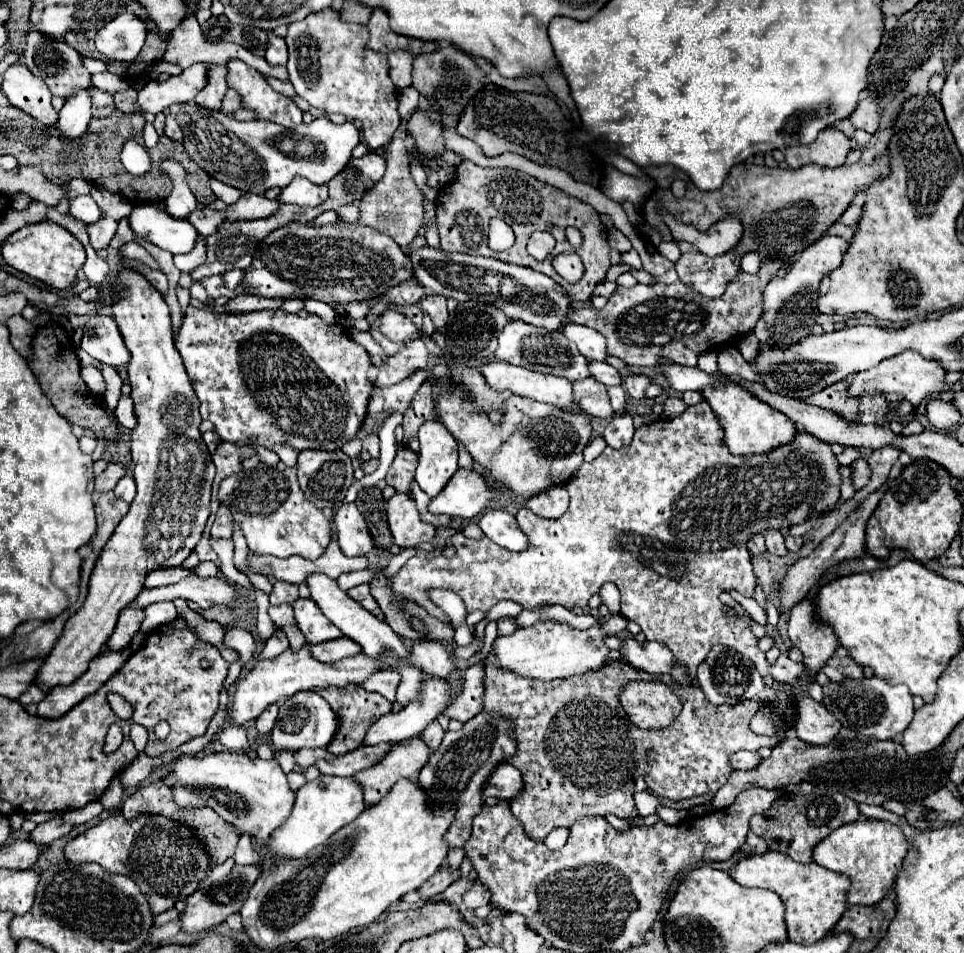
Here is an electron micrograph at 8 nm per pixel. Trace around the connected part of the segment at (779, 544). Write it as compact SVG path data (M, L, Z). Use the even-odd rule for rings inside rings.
M769 530L765 532L765 544L767 544L767 550L777 554L777 556L787 556L787 548L785 548L785 542L783 542L783 534L779 530Z

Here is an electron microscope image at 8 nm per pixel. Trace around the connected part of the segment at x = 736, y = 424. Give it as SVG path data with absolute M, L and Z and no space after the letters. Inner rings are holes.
M727 380L725 384L719 382L719 384L705 386L701 394L705 402L709 402L719 426L723 428L723 434L725 434L723 444L727 444L733 456L769 452L769 448L789 444L797 432L785 414L771 408L769 404L759 400L755 394L751 394L747 388L743 388L741 384L735 384L733 380Z

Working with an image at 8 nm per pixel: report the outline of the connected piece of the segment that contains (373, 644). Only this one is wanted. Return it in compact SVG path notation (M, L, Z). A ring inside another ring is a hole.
M309 574L305 578L305 584L309 586L311 592L311 600L321 608L321 612L351 640L355 640L357 644L361 644L363 652L367 656L379 656L379 652L383 652L383 648L391 648L391 652L395 652L395 656L403 656L403 652L407 652L405 642L389 628L389 624L385 620L379 620L377 616L373 616L371 612L367 612L359 602L355 602L351 596L347 596L347 592L343 592L337 586L337 580L331 580L325 574Z

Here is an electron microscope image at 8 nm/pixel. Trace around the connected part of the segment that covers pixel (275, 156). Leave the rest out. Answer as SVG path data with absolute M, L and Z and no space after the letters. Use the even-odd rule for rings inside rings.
M187 102L185 112L177 114L177 122L183 130L187 154L211 178L253 194L265 194L269 188L285 188L295 176L303 176L313 184L329 184L345 170L353 158L353 148L361 142L361 134L353 122L333 124L325 116L289 130L263 120L237 122L229 114L207 112L207 108Z

